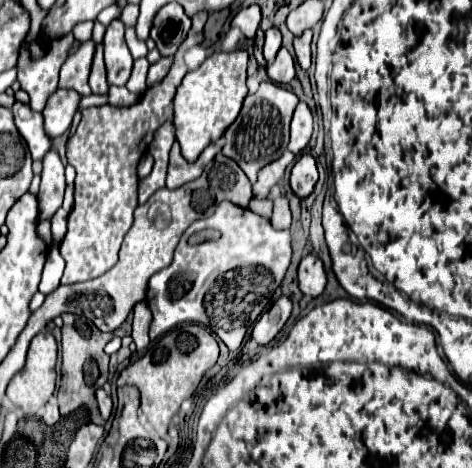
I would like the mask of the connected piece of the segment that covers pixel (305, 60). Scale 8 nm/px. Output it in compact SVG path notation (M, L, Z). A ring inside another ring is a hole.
M311 30L303 32L303 36L295 38L295 54L297 62L303 70L309 70L311 66Z

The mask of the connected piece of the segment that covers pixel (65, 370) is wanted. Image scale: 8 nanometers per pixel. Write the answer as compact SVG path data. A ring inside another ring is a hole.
M63 314L63 340L61 340L61 358L63 358L63 366L61 366L61 388L59 388L59 408L61 408L61 414L71 414L75 412L77 408L87 408L89 410L89 416L91 416L91 422L101 422L101 416L99 416L99 408L97 408L97 398L95 398L95 390L99 386L103 386L107 382L107 374L109 374L109 356L103 352L105 344L115 338L117 334L119 336L125 336L125 334L131 334L131 322L127 320L119 330L115 332L101 332L99 328L93 328L91 330L91 338L83 338L79 334L79 330L75 328L75 316L73 314ZM87 358L93 358L97 364L99 364L99 370L101 370L101 376L97 380L95 386L89 386L85 382L85 374L83 374L83 364Z

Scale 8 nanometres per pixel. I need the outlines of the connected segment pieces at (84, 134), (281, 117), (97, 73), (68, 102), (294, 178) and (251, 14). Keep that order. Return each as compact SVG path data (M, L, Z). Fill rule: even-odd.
M189 32L179 46L169 74L147 92L133 106L93 106L81 110L81 122L73 136L67 140L67 160L77 170L75 178L75 204L69 212L67 234L61 242L61 256L65 258L65 274L61 284L85 282L105 274L117 262L117 252L123 236L133 224L133 212L137 208L137 164L147 152L157 128L173 112L173 96L187 74L183 60L185 52L197 44L203 44L203 32Z
M261 82L259 90L245 98L241 114L227 128L223 154L229 156L231 160L235 160L251 182L257 180L257 174L263 166L271 164L287 150L289 122L291 122L291 116L293 116L297 104L299 104L299 98L293 92L281 88L273 82Z
M97 44L97 48L95 48L89 86L91 86L93 94L105 94L107 92L107 72L105 72L105 62L103 62L103 44Z
M59 88L57 92L53 92L53 96L49 96L43 116L45 116L45 130L49 132L51 138L61 136L71 128L73 116L79 112L79 102L81 94L75 90Z
M303 154L291 170L289 185L299 198L307 198L313 192L318 178L319 173L315 158L311 154Z
M257 4L249 6L249 8L243 8L233 20L231 20L231 26L239 28L245 38L253 38L257 28L259 28L259 22L261 22L261 10Z

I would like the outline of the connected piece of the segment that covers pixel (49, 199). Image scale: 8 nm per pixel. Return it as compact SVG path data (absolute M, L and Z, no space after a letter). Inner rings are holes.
M51 150L49 156L45 156L45 160L43 160L41 190L37 194L39 220L51 220L53 218L53 214L63 204L63 192L65 192L63 162L59 160L59 154L55 150Z

